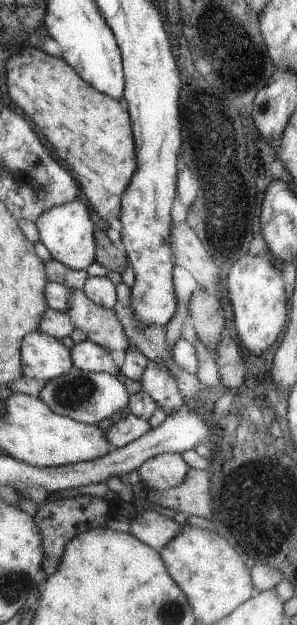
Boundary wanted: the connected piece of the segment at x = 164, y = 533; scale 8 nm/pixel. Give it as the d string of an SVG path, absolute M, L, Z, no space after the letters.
M154 511L138 512L129 521L129 533L148 547L159 550L182 527Z

